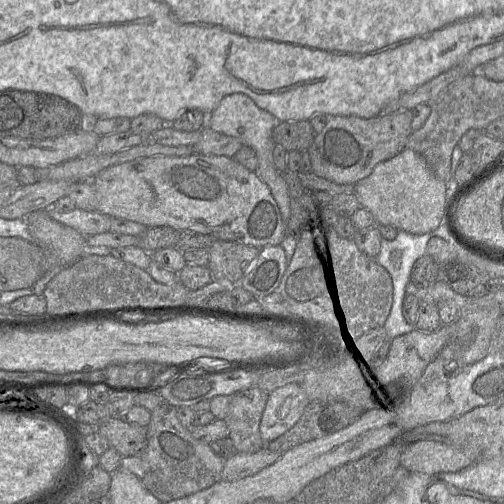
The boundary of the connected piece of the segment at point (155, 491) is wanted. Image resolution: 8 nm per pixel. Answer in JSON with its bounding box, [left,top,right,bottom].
[120,401,224,502]

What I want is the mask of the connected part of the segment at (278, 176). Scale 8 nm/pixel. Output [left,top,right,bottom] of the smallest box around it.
[208,93,290,221]

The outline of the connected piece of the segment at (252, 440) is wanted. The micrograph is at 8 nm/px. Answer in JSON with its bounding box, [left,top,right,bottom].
[224,387,268,453]

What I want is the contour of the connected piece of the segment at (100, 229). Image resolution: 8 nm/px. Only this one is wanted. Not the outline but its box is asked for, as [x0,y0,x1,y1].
[46,208,111,236]

